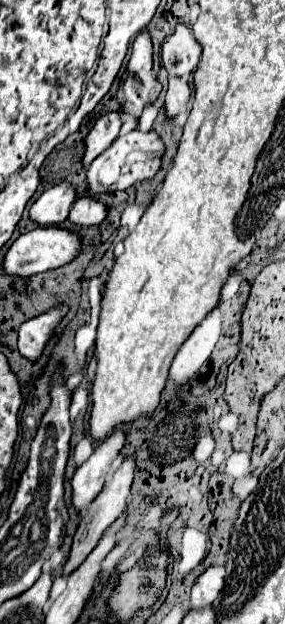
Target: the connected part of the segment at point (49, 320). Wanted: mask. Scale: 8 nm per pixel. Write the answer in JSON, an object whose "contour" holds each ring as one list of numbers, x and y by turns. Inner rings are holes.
{"contour":[[59,308,59,310,51,310,47,314,41,314,37,318,27,320,21,328,19,328,19,352,29,358,29,360,37,360,45,342,49,340,53,328,57,326,57,322,61,320,61,316,67,314,67,308]]}

